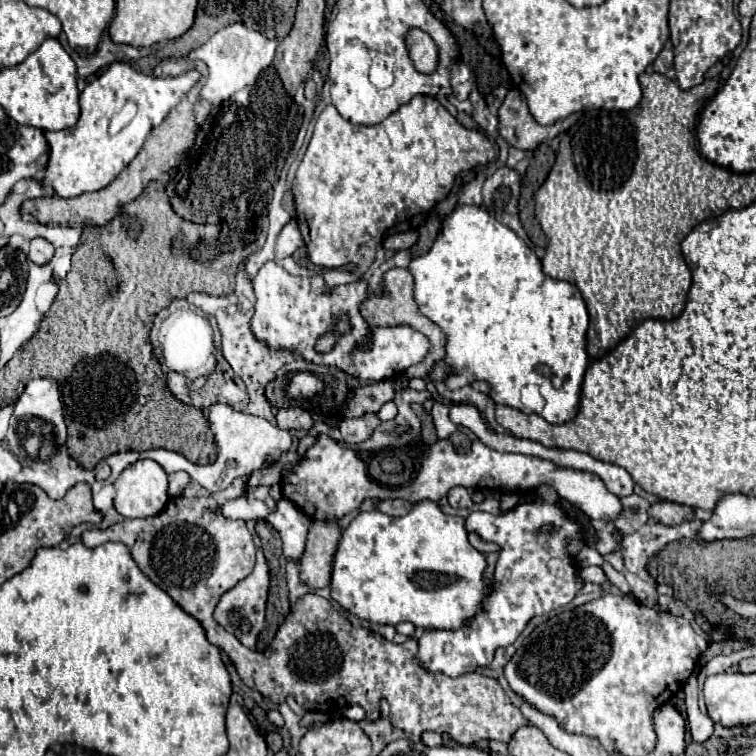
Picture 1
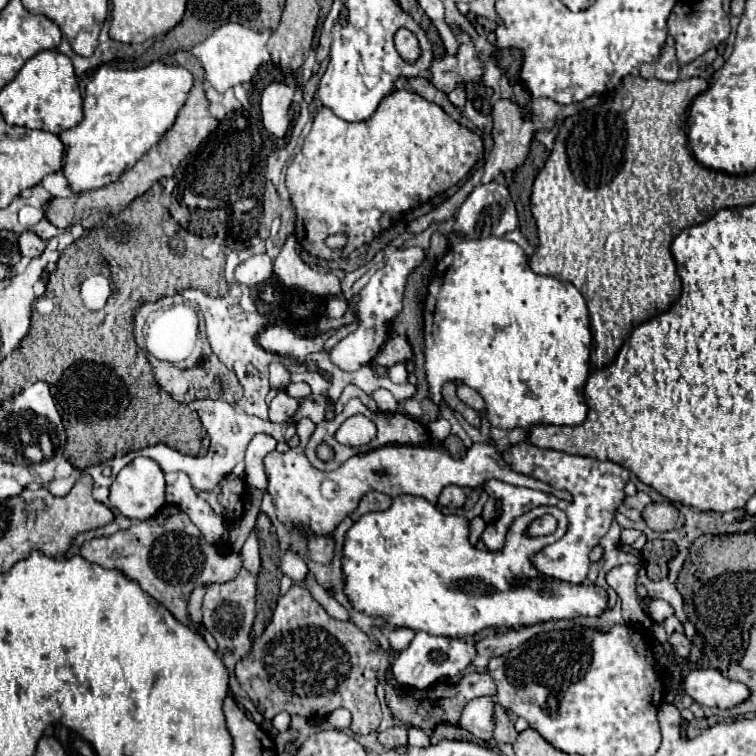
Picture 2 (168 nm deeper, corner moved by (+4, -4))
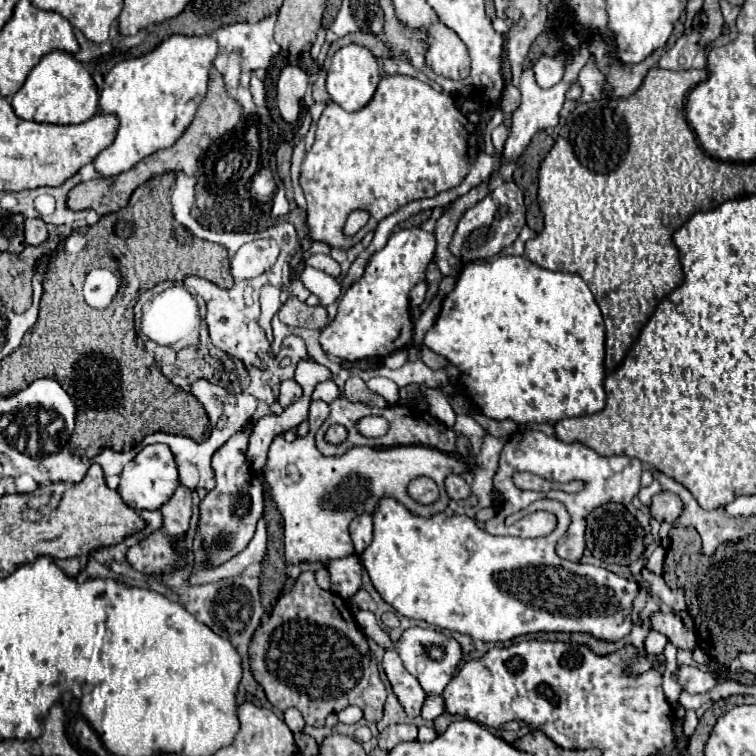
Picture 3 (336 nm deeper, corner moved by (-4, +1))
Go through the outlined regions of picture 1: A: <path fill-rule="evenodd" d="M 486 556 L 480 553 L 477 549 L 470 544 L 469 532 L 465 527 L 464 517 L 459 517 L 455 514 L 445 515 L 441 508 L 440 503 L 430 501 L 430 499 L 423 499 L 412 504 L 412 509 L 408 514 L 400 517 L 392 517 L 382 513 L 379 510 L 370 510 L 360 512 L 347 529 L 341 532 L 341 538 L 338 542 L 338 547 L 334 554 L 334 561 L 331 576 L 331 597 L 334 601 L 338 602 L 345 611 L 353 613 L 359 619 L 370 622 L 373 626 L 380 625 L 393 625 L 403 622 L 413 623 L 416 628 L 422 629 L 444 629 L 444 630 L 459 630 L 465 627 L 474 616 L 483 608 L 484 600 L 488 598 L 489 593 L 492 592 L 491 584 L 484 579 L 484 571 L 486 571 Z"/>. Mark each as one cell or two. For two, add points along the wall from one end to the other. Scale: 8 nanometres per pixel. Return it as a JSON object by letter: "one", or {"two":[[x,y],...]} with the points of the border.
{"A":"one"}

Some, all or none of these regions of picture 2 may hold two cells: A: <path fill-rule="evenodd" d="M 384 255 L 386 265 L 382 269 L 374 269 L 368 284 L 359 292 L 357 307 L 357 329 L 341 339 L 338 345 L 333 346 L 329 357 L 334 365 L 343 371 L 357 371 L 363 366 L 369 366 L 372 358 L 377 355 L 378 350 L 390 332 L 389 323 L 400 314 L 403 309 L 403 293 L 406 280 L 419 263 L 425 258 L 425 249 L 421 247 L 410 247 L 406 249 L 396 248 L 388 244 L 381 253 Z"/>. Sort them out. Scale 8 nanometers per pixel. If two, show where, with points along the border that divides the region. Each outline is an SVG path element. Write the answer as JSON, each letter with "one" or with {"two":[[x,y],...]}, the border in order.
{"A":"one"}

